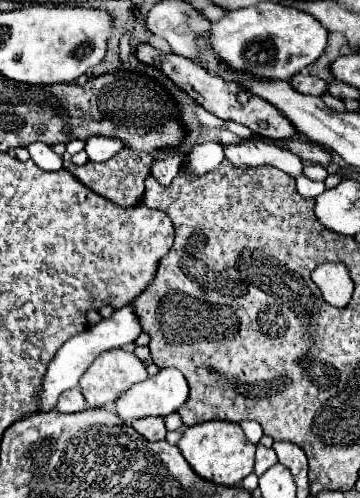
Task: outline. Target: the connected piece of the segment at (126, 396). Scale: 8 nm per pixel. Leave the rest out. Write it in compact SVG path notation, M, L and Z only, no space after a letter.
M162 368L156 376L134 384L116 402L116 414L130 424L146 416L168 416L188 398L188 384L180 370Z

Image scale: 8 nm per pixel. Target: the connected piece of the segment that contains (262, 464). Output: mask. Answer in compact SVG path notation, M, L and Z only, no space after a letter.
M258 444L256 448L256 466L254 466L254 474L262 476L270 466L274 466L278 462L274 448L266 448L262 444Z

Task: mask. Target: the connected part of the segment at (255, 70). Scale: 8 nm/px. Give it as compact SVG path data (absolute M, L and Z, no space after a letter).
M260 2L256 6L230 10L210 24L210 34L200 34L196 38L198 52L210 46L220 64L232 72L242 72L256 80L288 82L304 66L314 64L322 56L326 44L328 30L314 16L274 2Z

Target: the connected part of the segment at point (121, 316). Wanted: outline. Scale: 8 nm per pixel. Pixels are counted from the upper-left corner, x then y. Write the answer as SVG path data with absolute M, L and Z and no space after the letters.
M124 306L120 310L116 310L108 320L102 320L94 326L88 326L80 336L74 336L70 338L54 356L52 364L48 366L48 372L46 372L46 380L44 380L44 386L42 386L42 392L36 396L38 398L38 410L40 412L48 412L48 410L54 410L56 406L56 400L58 396L68 390L68 388L74 388L78 386L78 380L80 376L86 372L86 368L92 364L92 360L104 352L104 350L112 350L112 348L122 348L124 344L130 344L138 338L138 334L142 332L134 312L130 306Z

